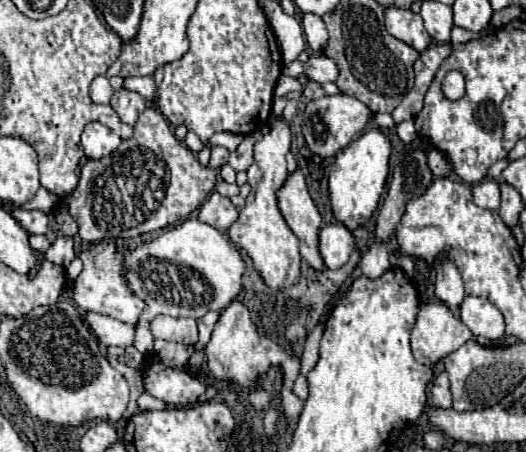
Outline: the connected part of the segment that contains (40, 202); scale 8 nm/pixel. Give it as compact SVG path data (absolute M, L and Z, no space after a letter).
M40 187L36 197L30 199L26 205L22 205L22 209L40 209L40 211L50 211L52 205L58 203L58 197L54 197L54 193L50 193L48 189Z

